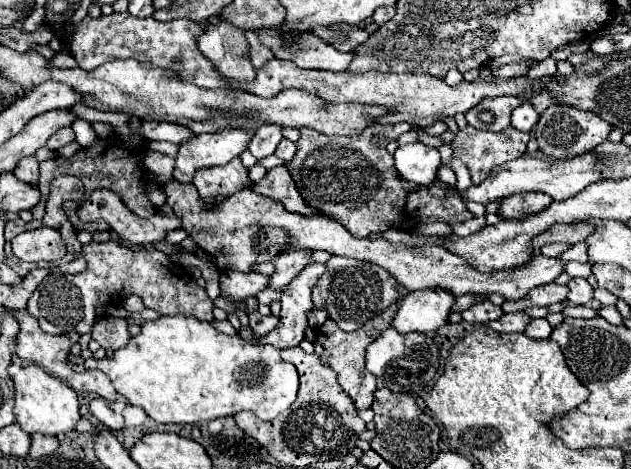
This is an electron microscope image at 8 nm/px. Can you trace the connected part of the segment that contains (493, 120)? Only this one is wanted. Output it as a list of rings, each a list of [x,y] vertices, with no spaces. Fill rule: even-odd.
[[[486,97],[466,113],[466,121],[482,131],[502,131],[510,127],[510,113],[516,105],[520,105],[518,97]]]

